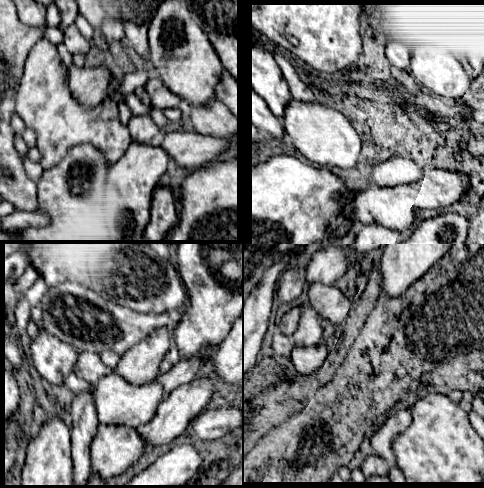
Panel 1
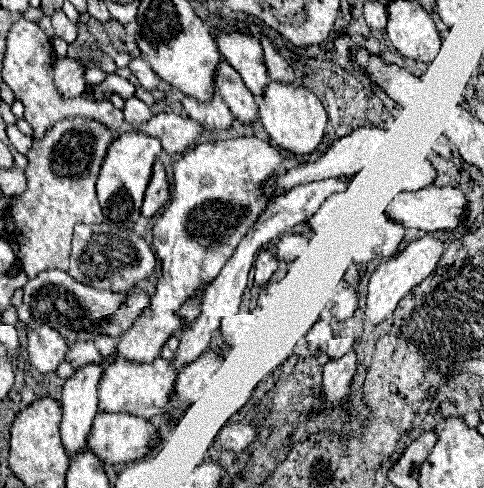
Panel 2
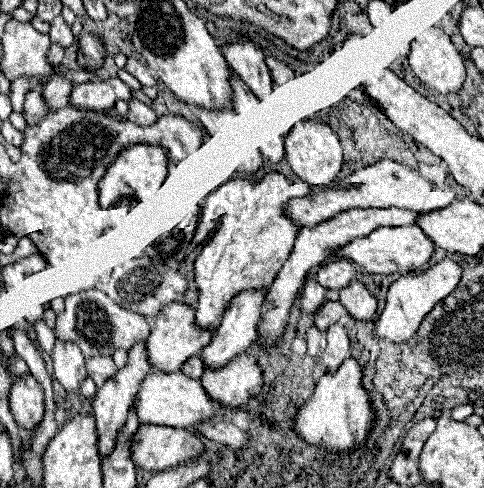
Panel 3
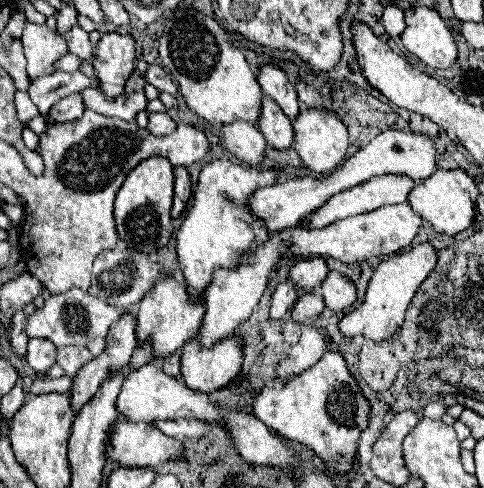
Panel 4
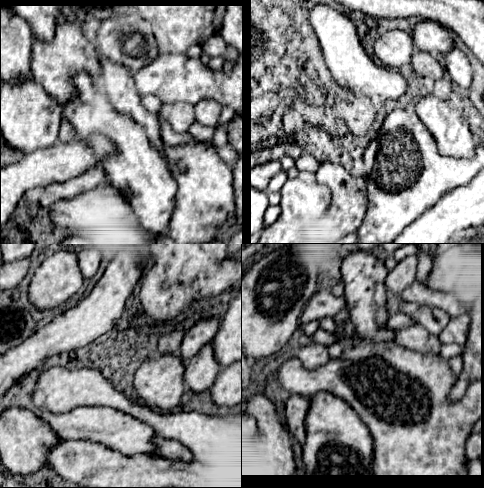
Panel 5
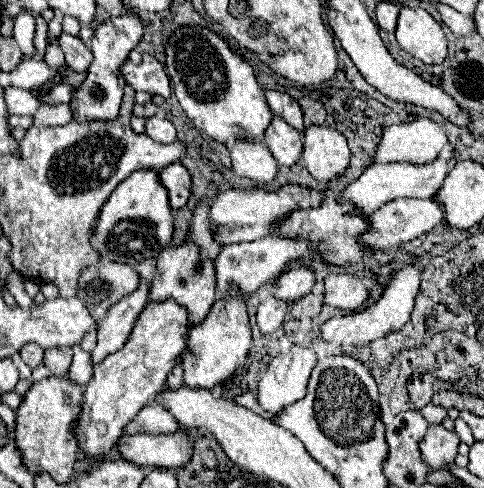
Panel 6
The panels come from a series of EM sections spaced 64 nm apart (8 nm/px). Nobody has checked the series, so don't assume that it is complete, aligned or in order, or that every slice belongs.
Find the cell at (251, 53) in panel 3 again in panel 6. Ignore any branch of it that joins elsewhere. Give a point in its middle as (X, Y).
(281, 103)

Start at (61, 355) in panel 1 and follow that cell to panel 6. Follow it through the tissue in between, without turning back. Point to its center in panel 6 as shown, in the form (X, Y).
(32, 354)

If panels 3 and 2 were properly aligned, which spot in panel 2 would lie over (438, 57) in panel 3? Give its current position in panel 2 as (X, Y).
(411, 28)

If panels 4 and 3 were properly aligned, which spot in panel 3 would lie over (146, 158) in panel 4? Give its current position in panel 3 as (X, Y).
(130, 151)

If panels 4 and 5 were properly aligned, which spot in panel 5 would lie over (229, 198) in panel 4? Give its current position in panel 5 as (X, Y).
(249, 422)

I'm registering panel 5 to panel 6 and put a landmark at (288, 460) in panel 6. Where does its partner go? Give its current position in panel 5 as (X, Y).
(450, 214)

